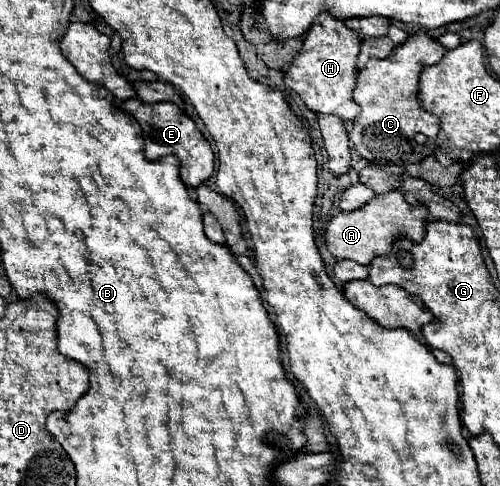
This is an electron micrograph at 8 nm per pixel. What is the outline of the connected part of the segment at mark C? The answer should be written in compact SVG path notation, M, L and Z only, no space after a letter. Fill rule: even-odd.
M419 33L411 35L403 45L397 45L387 59L369 59L357 75L353 89L353 101L361 107L361 113L353 121L349 141L353 149L367 161L377 165L411 165L423 161L435 145L441 129L439 117L423 111L417 101L419 73L423 67L435 65L443 57L445 49L431 37ZM415 135L427 135L425 145L415 143Z

